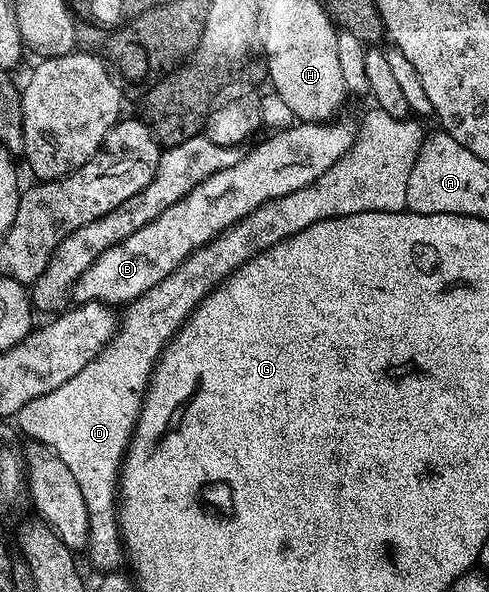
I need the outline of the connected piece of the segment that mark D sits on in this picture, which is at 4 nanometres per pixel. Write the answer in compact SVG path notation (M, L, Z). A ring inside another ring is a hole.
M370 109L354 147L328 173L321 175L312 185L296 189L296 193L288 193L284 197L276 197L260 205L251 215L241 219L235 227L230 227L225 234L218 235L208 245L194 251L177 269L168 273L168 277L164 277L160 285L152 285L148 293L144 293L129 304L128 315L123 316L121 329L114 340L94 360L84 365L84 369L80 369L76 377L64 381L64 385L52 389L50 393L44 393L28 401L28 405L19 409L16 423L21 434L26 437L31 435L35 444L56 452L60 461L68 465L72 477L76 477L80 493L84 493L84 505L88 505L90 525L88 556L90 555L91 561L99 567L99 572L115 570L119 566L118 562L124 559L124 536L120 526L120 476L123 471L123 460L138 425L142 403L146 400L146 391L150 388L151 376L167 343L177 335L178 330L186 324L186 318L205 301L207 295L215 291L232 272L241 269L260 253L272 249L272 245L308 229L308 225L365 211L407 210L405 197L408 177L416 165L424 140L424 132L422 133L422 127L417 122L421 123L414 117L397 119L383 111Z

